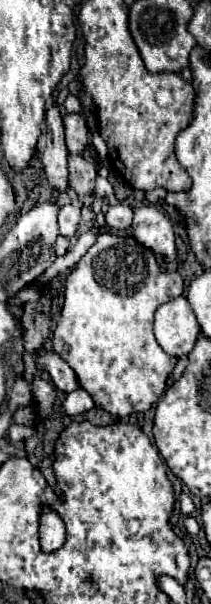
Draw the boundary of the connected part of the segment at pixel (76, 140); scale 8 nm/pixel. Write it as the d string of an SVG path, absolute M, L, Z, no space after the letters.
M82 105L76 113L64 115L64 129L66 129L66 145L70 153L82 153L88 139L88 127L86 127L86 107Z

